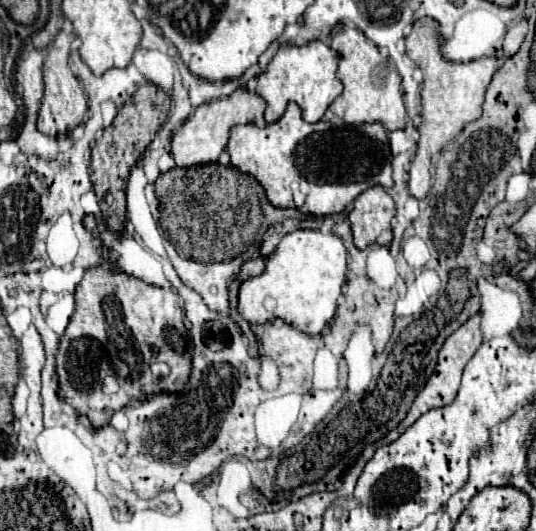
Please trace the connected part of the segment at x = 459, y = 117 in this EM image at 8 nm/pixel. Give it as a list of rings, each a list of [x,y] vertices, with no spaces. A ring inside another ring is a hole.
[[[421,19],[413,25],[413,31],[407,37],[407,55],[417,67],[423,71],[423,93],[421,93],[421,125],[419,125],[419,143],[417,155],[409,169],[409,193],[415,199],[427,197],[431,189],[431,161],[441,153],[447,141],[455,139],[459,131],[481,117],[481,105],[485,97],[485,89],[491,83],[493,73],[503,65],[508,58],[483,57],[471,63],[453,63],[443,59],[437,43],[435,23],[431,19]]]

